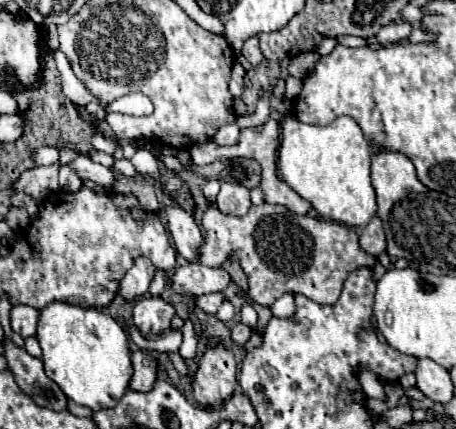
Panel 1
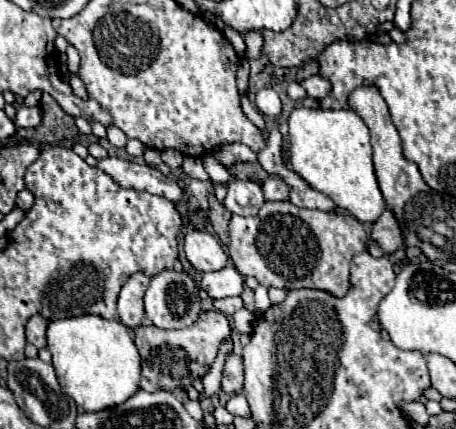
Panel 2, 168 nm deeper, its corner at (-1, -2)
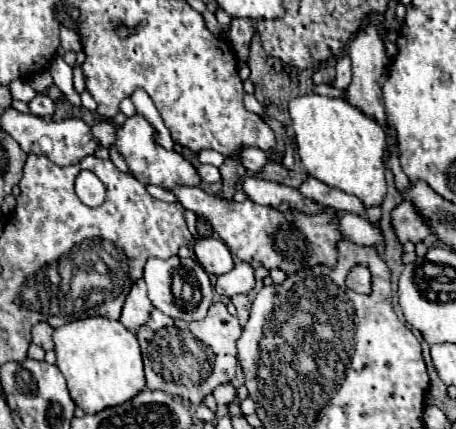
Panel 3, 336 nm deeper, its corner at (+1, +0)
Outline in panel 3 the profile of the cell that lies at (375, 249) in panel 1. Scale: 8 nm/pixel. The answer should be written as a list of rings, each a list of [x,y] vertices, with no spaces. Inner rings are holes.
[[[409,201],[399,203],[391,211],[391,227],[401,245],[407,241],[419,243],[431,233],[429,227],[425,227],[425,223],[421,223],[421,217],[417,215],[417,211],[413,211],[413,203],[409,203]]]

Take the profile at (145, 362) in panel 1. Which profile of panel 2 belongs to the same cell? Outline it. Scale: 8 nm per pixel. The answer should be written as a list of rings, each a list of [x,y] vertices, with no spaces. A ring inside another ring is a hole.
[[[203,311],[191,327],[185,329],[159,329],[151,323],[143,323],[135,329],[135,345],[141,353],[141,389],[143,391],[173,391],[193,385],[195,379],[203,379],[213,365],[219,345],[231,339],[231,325],[227,315],[219,311]]]

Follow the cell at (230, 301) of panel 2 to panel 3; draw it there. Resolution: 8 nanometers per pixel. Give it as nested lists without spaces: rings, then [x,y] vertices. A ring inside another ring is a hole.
[[[233,295],[233,297],[231,297],[231,303],[233,303],[235,309],[237,309],[237,319],[239,319],[239,323],[245,327],[247,317],[249,317],[249,297],[247,297],[247,295]]]

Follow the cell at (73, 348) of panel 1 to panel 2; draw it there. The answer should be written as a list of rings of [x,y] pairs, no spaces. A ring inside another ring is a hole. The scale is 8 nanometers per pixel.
[[[99,315],[51,321],[47,327],[47,343],[61,387],[85,411],[103,411],[121,405],[139,391],[139,351],[121,321],[103,319]]]

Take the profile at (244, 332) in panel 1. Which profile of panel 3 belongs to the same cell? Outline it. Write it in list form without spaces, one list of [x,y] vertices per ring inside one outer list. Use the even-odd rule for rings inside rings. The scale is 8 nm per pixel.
[[[223,383],[213,391],[219,405],[229,405],[235,399],[235,387],[231,383]]]

